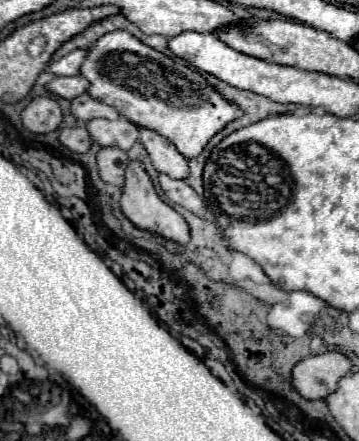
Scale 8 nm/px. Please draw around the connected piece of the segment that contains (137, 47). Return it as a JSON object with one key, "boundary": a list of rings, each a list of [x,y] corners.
{"boundary":[[[127,31],[103,35],[95,47],[89,49],[81,75],[91,83],[91,97],[113,105],[131,123],[161,133],[187,159],[197,157],[211,137],[221,133],[227,123],[241,117],[241,109],[225,101],[199,71],[165,57]]]}

